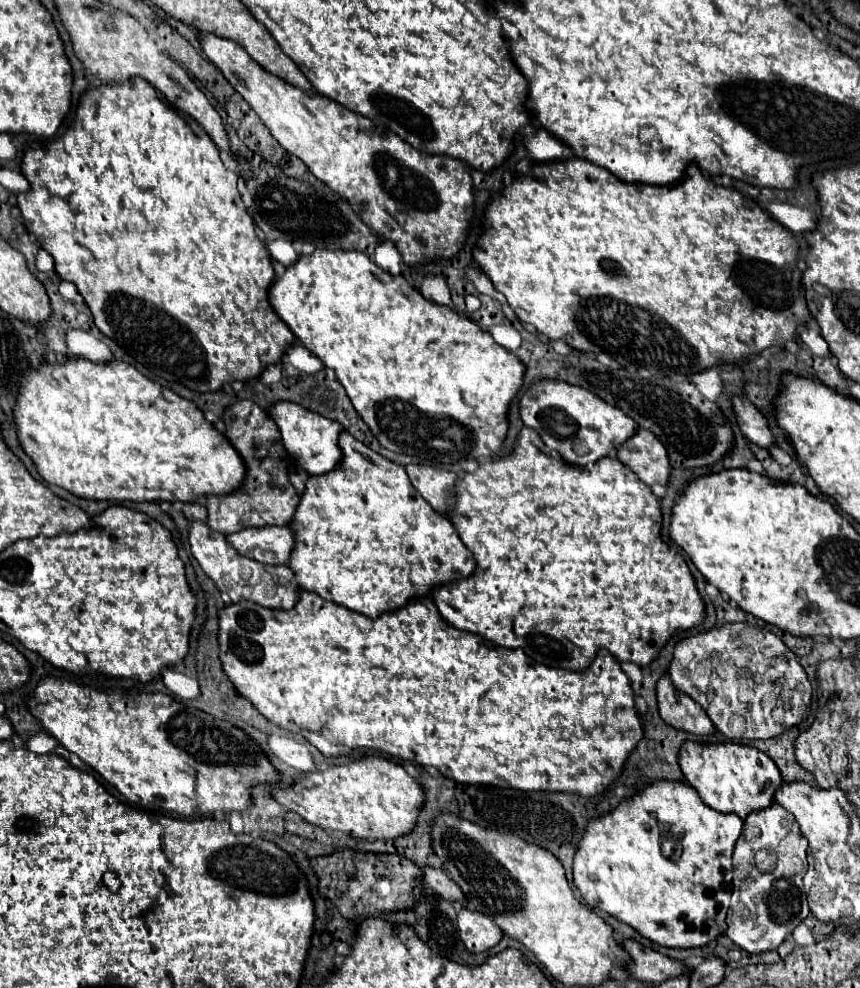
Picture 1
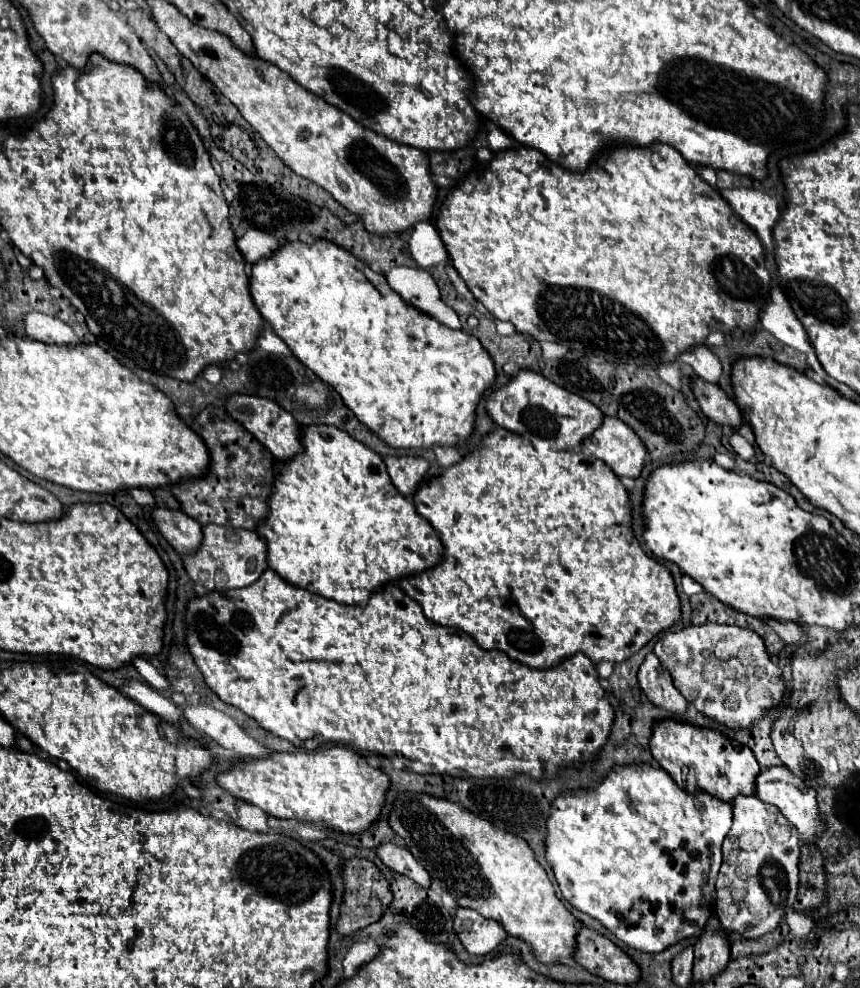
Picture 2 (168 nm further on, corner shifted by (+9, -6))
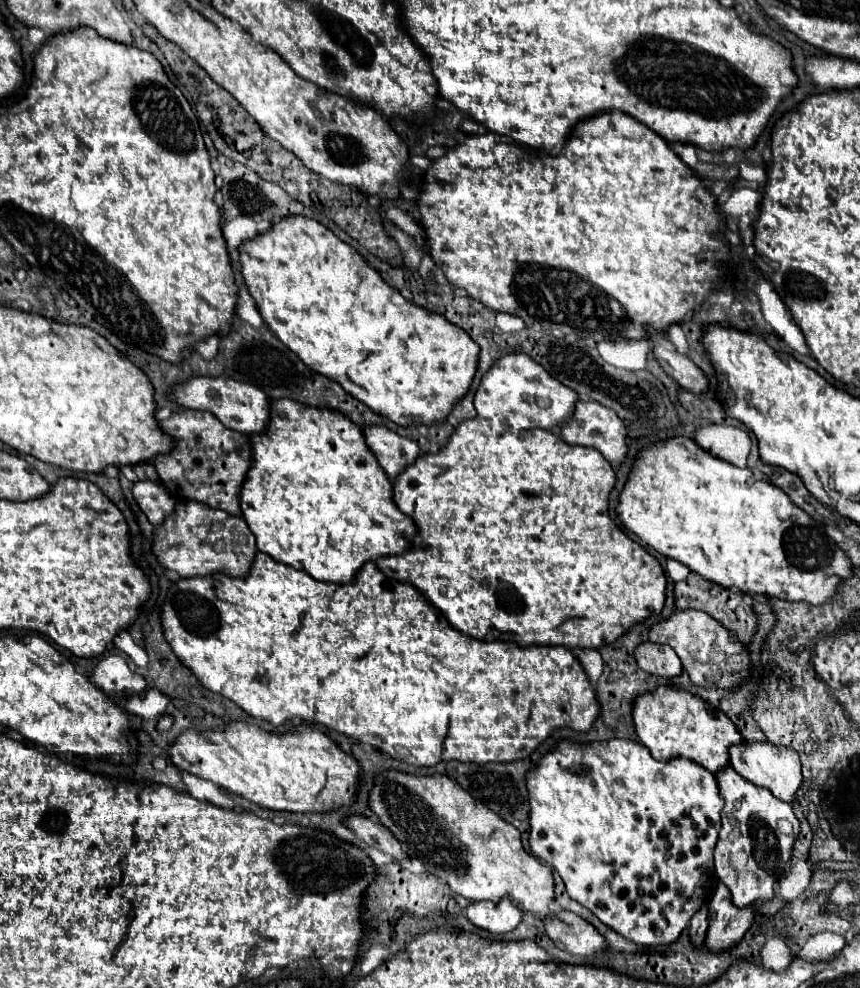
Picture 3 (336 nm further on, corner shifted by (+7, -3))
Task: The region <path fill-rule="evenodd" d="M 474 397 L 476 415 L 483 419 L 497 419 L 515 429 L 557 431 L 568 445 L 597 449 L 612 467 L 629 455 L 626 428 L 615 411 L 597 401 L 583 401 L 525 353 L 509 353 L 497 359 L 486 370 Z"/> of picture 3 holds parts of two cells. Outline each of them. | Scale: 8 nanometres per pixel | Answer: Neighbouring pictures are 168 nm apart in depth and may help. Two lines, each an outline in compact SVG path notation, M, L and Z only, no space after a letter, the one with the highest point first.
M522 352L509 353L497 359L483 375L474 394L477 416L497 419L515 429L546 429L557 431L573 414L579 396L558 379L551 377L545 368Z
M578 398L573 414L560 425L557 433L568 445L597 449L612 467L617 467L629 455L626 428L621 422L621 418L615 411L597 403L597 401L583 401L583 399Z

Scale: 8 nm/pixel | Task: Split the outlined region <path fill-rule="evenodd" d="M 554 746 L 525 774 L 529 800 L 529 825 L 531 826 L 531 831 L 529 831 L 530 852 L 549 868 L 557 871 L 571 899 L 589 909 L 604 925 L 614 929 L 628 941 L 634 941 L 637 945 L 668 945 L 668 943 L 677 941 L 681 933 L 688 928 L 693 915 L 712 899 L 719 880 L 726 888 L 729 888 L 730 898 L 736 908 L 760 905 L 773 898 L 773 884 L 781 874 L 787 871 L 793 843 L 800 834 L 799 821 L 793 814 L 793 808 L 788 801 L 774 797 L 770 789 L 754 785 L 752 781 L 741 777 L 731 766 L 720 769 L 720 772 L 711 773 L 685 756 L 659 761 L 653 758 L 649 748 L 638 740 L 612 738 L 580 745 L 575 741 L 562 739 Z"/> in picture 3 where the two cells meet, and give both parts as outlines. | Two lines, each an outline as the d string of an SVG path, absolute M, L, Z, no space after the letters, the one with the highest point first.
M612 738L580 745L575 741L562 739L554 746L525 774L529 800L529 825L531 826L530 852L549 868L557 871L571 899L589 909L604 925L614 929L628 941L644 946L668 945L677 941L681 933L688 928L693 915L712 899L720 880L714 867L714 849L722 827L721 810L724 803L719 794L714 773L702 768L699 764L694 764L694 761L690 761L685 756L659 761L653 758L649 748L638 740Z
M726 766L714 775L724 803L721 810L722 827L714 849L715 872L726 888L729 888L730 898L736 908L748 908L768 902L774 896L773 884L789 867L793 843L800 834L799 821L788 801L774 797L770 789L754 785L752 781L741 777L733 767Z

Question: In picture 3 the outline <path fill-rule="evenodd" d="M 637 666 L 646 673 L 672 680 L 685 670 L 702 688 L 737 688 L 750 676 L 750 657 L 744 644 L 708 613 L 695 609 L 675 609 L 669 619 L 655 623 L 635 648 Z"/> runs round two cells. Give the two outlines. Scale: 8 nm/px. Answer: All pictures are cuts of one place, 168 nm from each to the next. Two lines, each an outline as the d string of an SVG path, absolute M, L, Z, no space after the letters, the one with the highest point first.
M675 609L669 619L655 623L646 632L646 639L651 643L673 648L690 680L702 688L733 689L750 676L750 657L744 644L721 623L701 610Z
M643 638L634 654L637 666L651 675L672 680L683 672L681 660L669 645L651 643Z

